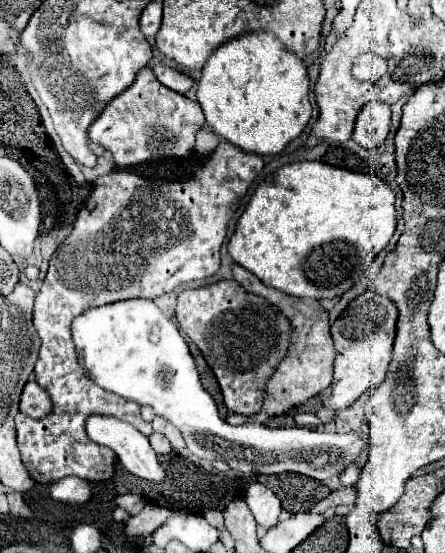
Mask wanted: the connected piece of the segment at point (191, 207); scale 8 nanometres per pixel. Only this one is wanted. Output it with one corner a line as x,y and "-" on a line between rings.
222,142
206,160
204,166
200,166
192,178
182,182
152,182
144,180
142,176
136,176
126,170
110,172
102,176
102,182
94,186
94,192
86,206
78,212
78,218
74,222
72,234
60,244
56,254
50,260
48,274
42,282
42,288
36,296
32,322
40,338
40,350
38,360
34,366
36,382
46,388
46,392
54,400
54,412
52,416
40,420
32,420
21,412
16,415
16,440
22,462
26,466
30,476
44,485
58,482
66,476
80,476
90,482
108,480
114,476
116,470
116,454
112,448
100,446
92,442
86,434
86,418
92,414
100,416
114,416
118,420
124,420
138,428
142,434
150,436
156,428
154,422
144,422
140,416
140,406
136,402
130,402
126,398
120,398
112,392
102,390
96,382
92,382
80,368
76,360
76,350
72,342
70,324
72,320
86,312
88,308
110,304
118,300
128,298
150,298
162,296
166,292
172,292
178,288
178,284
186,284
190,280
202,280
216,274
220,268
220,246
226,238
228,222
238,210
242,194
248,192
248,186
254,182
254,178
262,172
262,156
244,152
236,148
234,144

